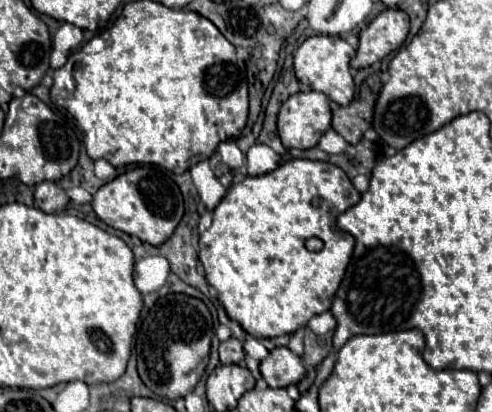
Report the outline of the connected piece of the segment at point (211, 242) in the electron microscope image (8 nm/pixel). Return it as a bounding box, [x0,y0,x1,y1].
[198,159,360,337]

